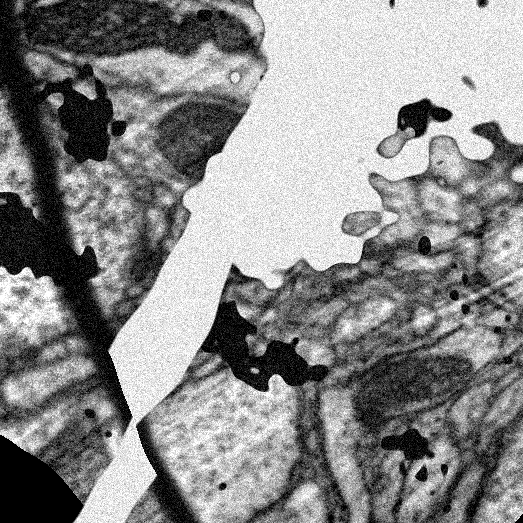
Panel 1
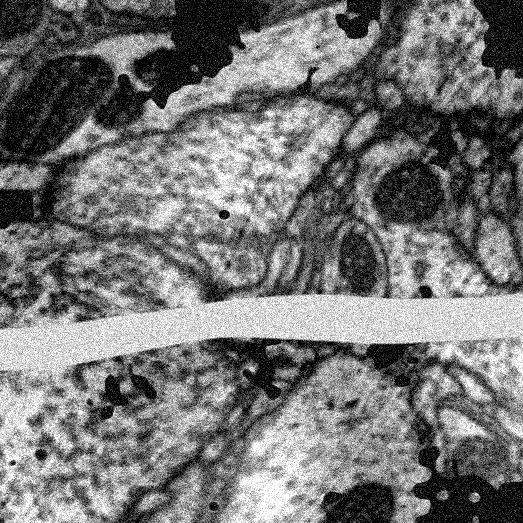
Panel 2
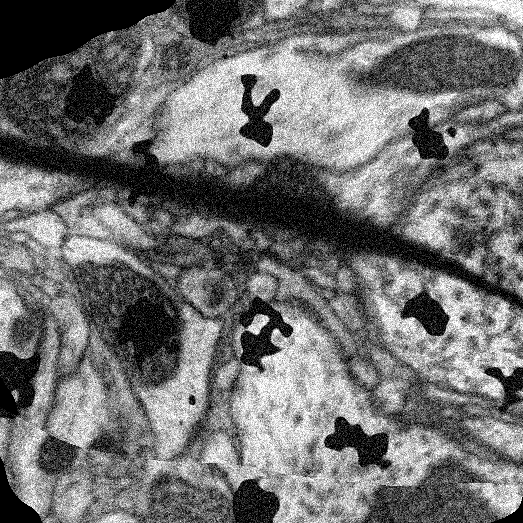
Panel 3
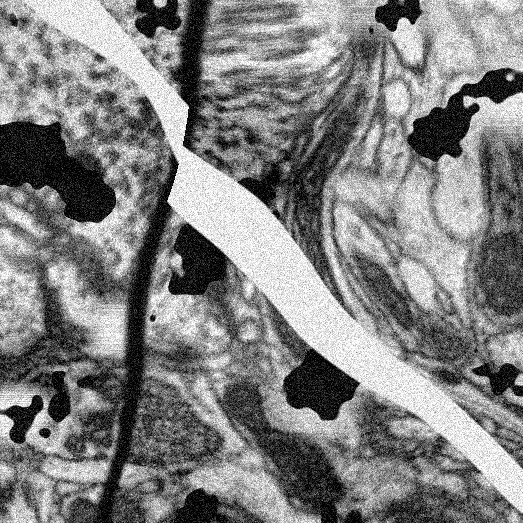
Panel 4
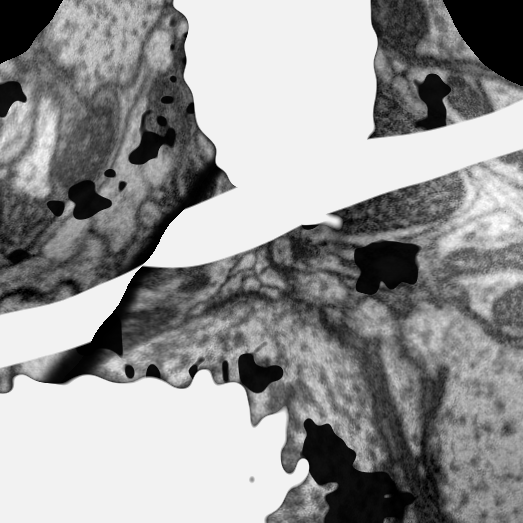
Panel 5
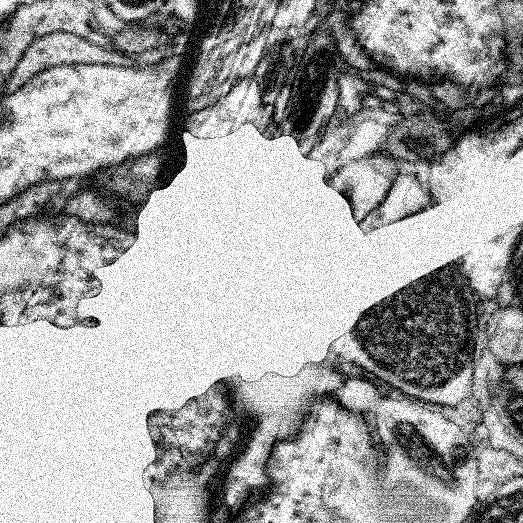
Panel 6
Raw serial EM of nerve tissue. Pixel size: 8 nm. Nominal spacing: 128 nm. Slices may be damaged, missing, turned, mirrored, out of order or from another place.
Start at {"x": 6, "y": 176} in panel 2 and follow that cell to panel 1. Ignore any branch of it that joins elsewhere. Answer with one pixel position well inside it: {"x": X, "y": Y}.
{"x": 44, "y": 68}

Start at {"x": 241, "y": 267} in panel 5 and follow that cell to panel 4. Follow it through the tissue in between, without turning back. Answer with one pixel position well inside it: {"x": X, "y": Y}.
{"x": 247, "y": 288}

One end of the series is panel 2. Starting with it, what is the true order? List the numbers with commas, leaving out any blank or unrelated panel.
2, 1, 3, 6, 5, 4

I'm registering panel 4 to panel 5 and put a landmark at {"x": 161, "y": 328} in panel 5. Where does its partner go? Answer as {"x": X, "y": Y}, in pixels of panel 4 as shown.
{"x": 313, "y": 126}

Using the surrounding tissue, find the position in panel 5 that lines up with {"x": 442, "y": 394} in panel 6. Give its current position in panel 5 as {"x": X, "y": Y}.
{"x": 464, "y": 202}

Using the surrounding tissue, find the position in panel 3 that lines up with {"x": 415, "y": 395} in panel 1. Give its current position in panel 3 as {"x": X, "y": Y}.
{"x": 114, "y": 306}

